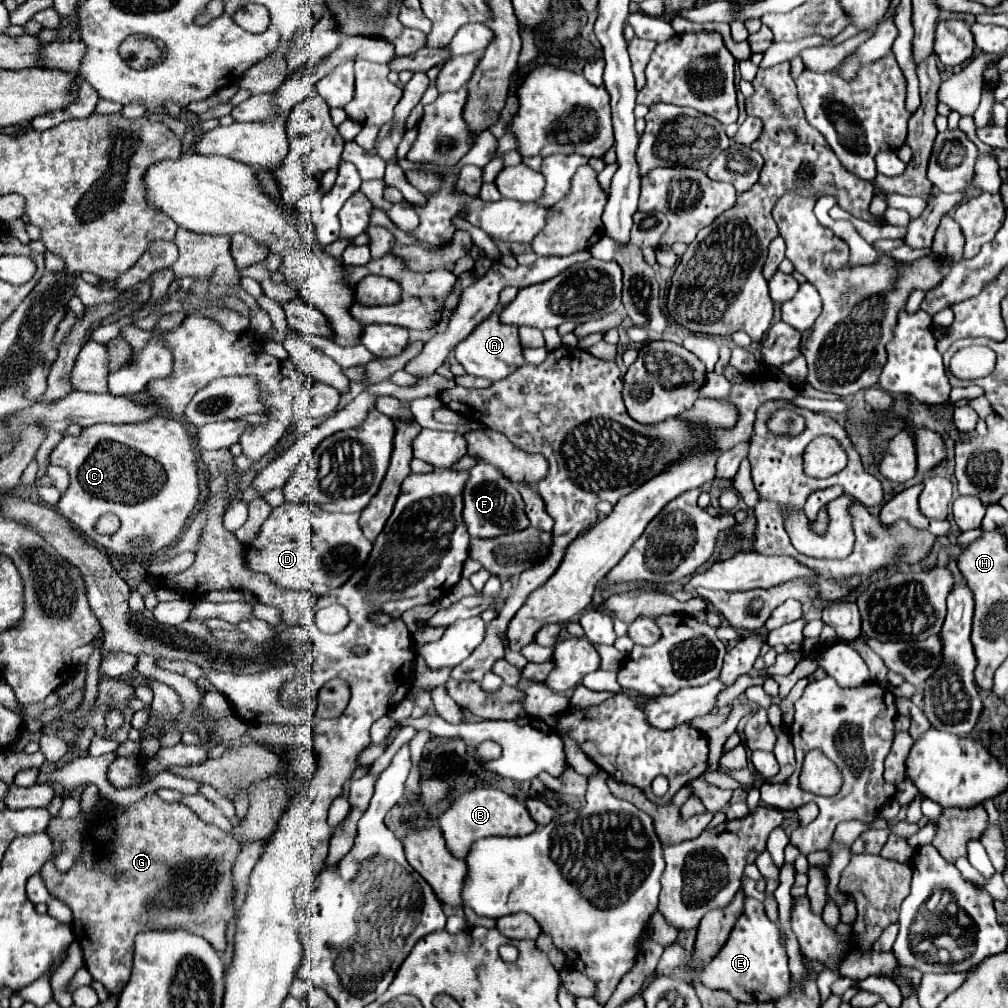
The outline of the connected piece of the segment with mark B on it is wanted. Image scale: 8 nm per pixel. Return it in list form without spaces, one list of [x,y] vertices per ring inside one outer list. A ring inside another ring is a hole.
[[[474,788],[466,790],[460,796],[456,796],[450,804],[448,810],[444,810],[436,818],[444,840],[446,848],[456,854],[456,858],[464,858],[468,852],[468,846],[476,838],[486,838],[486,836],[526,836],[530,834],[536,824],[532,822],[528,810],[524,810],[524,804],[518,802],[514,796],[508,796],[502,790],[494,788]]]

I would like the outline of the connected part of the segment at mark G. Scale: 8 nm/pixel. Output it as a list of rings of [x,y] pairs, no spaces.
[[[148,792],[144,798],[140,798],[138,802],[134,804],[128,804],[128,806],[112,806],[100,814],[96,814],[90,822],[88,822],[88,828],[86,828],[86,840],[84,840],[84,850],[78,854],[72,870],[68,872],[58,872],[56,866],[54,866],[54,856],[42,866],[42,878],[46,882],[46,888],[48,892],[62,900],[74,914],[74,920],[72,920],[72,930],[74,930],[74,938],[78,940],[78,944],[82,946],[82,952],[84,952],[84,962],[86,962],[86,968],[88,972],[92,974],[94,980],[102,982],[110,994],[120,994],[120,990],[126,986],[126,982],[130,980],[130,974],[132,974],[132,956],[134,956],[134,936],[138,932],[148,932],[148,930],[172,930],[172,928],[188,928],[192,924],[200,924],[200,922],[206,922],[206,920],[216,920],[216,932],[198,932],[202,934],[220,954],[224,952],[224,946],[226,946],[226,924],[228,920],[234,916],[234,908],[232,908],[232,858],[236,858],[236,854],[240,852],[240,844],[238,842],[232,842],[232,836],[228,832],[222,832],[218,830],[216,826],[210,826],[210,824],[204,824],[192,810],[188,810],[188,806],[184,804],[168,804],[164,802],[156,792]]]

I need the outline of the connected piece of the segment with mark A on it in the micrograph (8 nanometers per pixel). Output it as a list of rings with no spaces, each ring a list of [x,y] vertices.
[[[500,306],[498,310],[494,310],[484,322],[480,322],[466,340],[462,340],[456,348],[454,348],[454,356],[456,360],[464,366],[464,370],[472,376],[480,376],[480,378],[488,378],[492,382],[506,378],[512,370],[516,370],[520,364],[524,364],[522,358],[522,346],[518,340],[518,326],[514,324],[502,324],[500,322],[500,312],[504,306]]]

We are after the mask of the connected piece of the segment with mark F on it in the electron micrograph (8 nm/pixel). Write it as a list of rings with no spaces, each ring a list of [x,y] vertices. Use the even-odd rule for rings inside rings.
[[[478,462],[470,470],[470,478],[464,488],[464,522],[472,538],[494,538],[510,532],[520,532],[530,526],[530,520],[524,512],[524,500],[514,482],[490,462]]]

